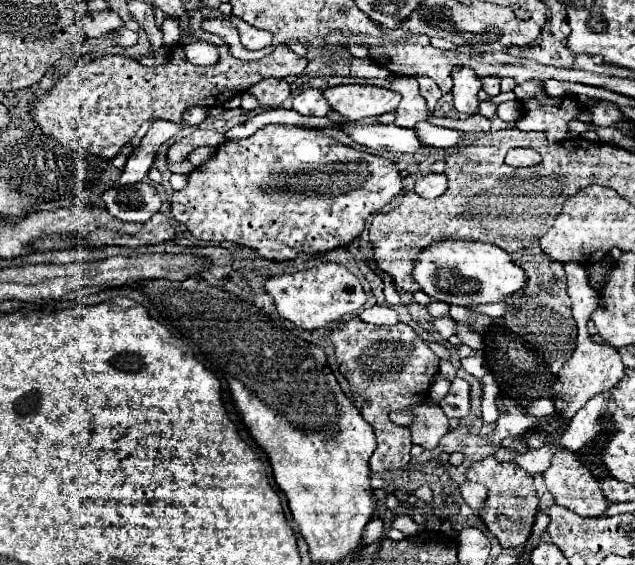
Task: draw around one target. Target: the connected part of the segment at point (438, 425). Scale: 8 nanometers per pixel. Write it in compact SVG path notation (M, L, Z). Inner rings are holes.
M432 400L392 412L390 420L398 426L408 426L412 442L424 450L434 450L440 444L440 438L448 432L448 418Z

